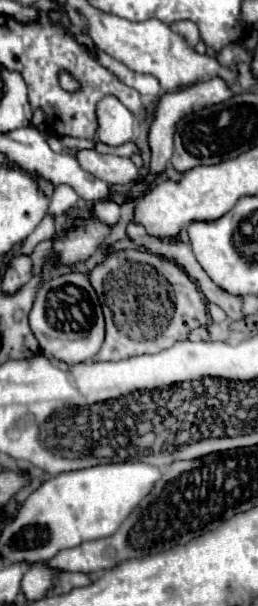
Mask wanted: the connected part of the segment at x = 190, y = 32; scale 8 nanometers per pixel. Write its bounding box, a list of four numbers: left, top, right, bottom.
[170,22,200,46]

